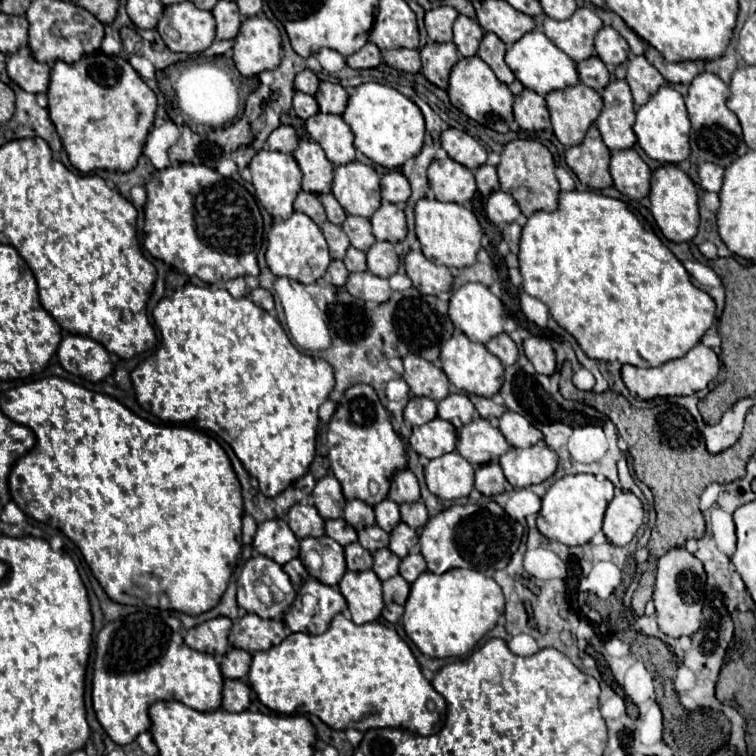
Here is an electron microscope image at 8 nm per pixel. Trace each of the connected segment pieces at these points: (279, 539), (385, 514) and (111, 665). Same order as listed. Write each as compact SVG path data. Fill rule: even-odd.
M285 520L261 522L253 536L253 548L281 566L299 556L299 540Z
M385 498L377 506L373 506L373 510L375 510L377 526L383 528L385 532L391 532L401 522L401 518L399 518L399 506L393 500L389 500L389 498Z
M145 608L125 618L107 622L103 630L97 634L95 650L97 650L97 662L93 662L93 688L91 688L93 708L103 730L119 746L131 744L141 732L149 730L151 720L147 710L157 700L179 700L185 706L199 712L213 712L221 708L223 676L219 672L219 664L211 654L197 652L183 642L181 622L167 610Z

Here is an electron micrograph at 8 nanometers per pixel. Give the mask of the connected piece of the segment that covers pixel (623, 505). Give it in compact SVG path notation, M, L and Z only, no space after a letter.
M617 492L609 502L603 532L613 546L627 546L643 522L643 504L631 492Z

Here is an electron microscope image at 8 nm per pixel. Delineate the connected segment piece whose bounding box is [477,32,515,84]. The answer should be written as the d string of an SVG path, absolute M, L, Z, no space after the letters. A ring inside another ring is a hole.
M487 32L481 40L481 46L479 46L479 52L477 56L487 62L491 66L491 70L495 72L495 76L505 82L505 84L511 84L515 80L511 68L505 64L505 44L497 38L497 34L491 34Z

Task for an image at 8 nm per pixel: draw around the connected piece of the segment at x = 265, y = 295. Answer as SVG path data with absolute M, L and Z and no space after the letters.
M263 288L251 290L251 300L253 300L259 308L263 308L263 310L267 310L267 312L273 310L273 296L271 296L267 290L263 290Z

